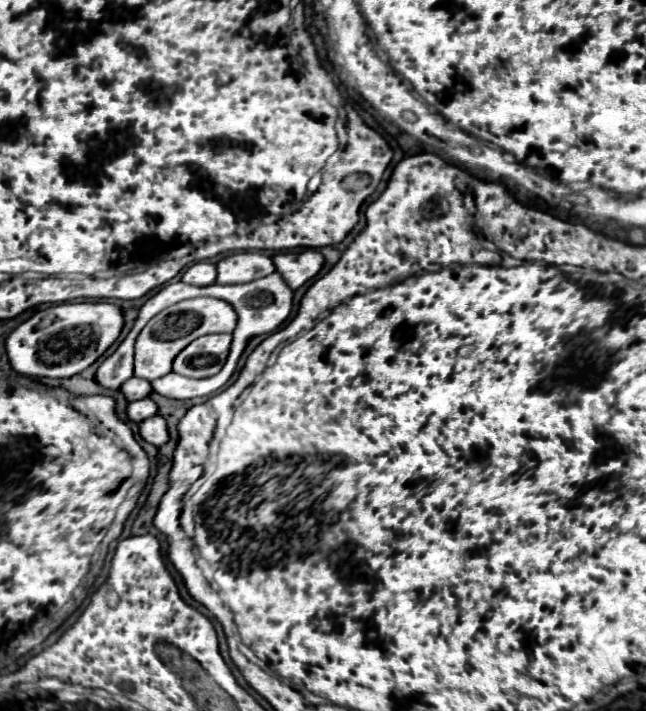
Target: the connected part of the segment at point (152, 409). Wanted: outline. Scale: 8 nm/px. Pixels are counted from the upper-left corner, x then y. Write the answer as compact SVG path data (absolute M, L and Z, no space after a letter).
M142 398L142 400L130 402L126 406L126 414L132 422L140 422L140 420L146 420L146 418L156 414L156 404L150 398Z

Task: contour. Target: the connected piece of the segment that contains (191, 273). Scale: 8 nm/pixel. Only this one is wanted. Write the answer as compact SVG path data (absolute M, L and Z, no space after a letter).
M196 262L184 272L182 282L194 284L194 286L214 284L216 282L216 266L210 264L210 262Z

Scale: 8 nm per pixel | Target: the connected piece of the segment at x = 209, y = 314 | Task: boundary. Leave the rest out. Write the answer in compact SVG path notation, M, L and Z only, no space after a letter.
M190 298L182 300L166 310L162 310L158 316L150 320L150 324L144 326L144 330L138 336L136 344L136 360L134 360L134 376L144 380L156 380L160 376L166 376L172 370L172 360L180 350L184 350L192 340L204 336L204 334L216 334L216 332L232 332L236 328L236 312L218 298Z

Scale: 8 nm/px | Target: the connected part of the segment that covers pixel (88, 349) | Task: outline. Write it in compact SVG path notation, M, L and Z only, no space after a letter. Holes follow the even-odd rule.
M108 302L54 304L46 310L38 310L32 318L8 334L6 354L12 370L24 376L54 380L72 378L94 364L116 342L122 326L122 310ZM72 308L76 310L72 312ZM48 320L52 322L48 324Z

